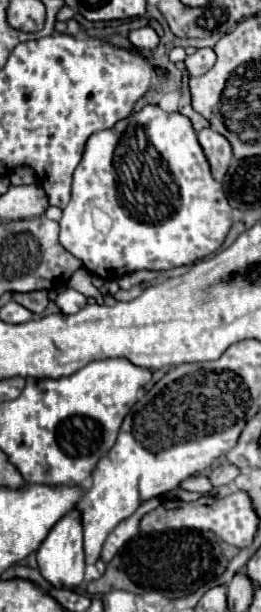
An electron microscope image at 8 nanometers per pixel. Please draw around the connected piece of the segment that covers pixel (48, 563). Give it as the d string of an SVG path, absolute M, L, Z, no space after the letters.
M75 506L55 522L49 530L47 538L43 540L41 548L37 550L37 562L41 574L57 588L75 588L83 580L85 570L85 554L83 554L83 526L79 526L79 510Z

